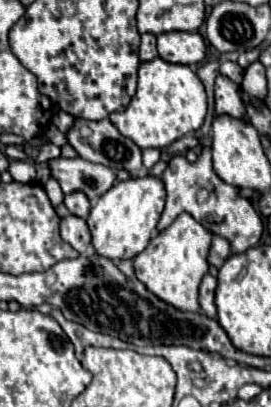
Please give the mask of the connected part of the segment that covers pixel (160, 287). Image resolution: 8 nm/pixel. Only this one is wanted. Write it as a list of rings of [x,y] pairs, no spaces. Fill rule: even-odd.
[[[182,212],[166,230],[156,234],[150,244],[132,258],[136,278],[160,300],[166,300],[178,310],[198,312],[198,284],[208,272],[208,248],[212,234],[198,224],[190,214]]]

